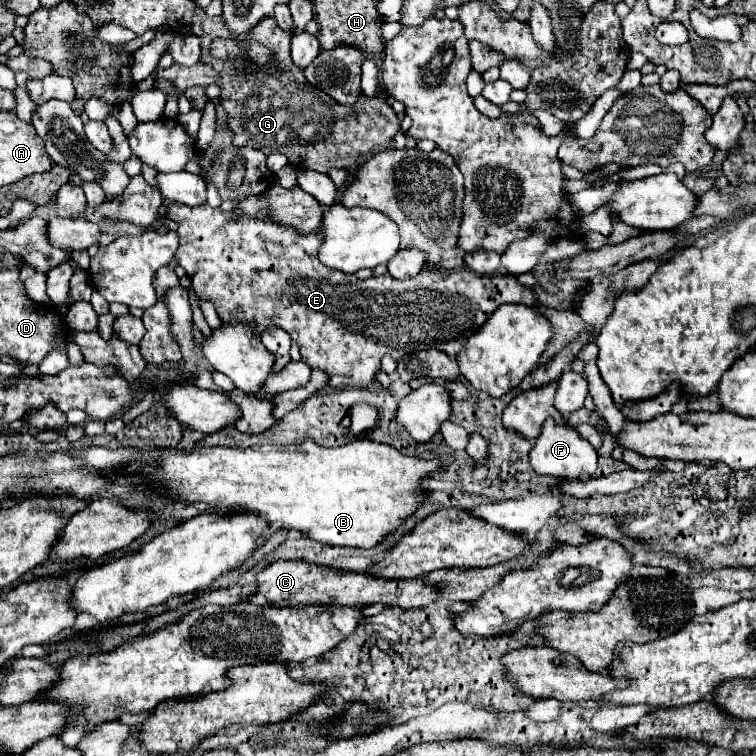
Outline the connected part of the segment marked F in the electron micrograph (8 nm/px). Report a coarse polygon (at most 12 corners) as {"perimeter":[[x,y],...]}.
{"perimeter":[[545,421],[529,463],[561,479],[595,475],[597,453],[571,425]]}

